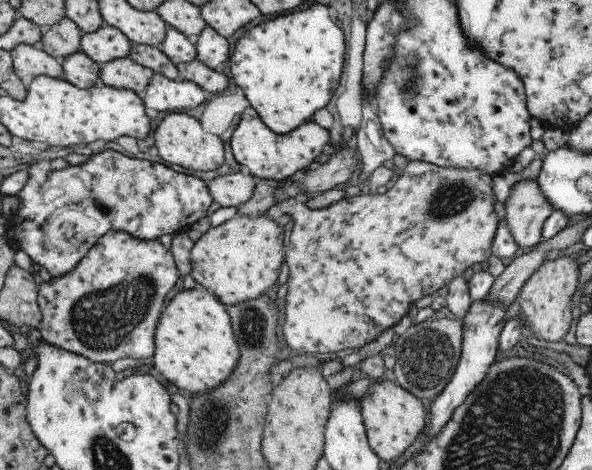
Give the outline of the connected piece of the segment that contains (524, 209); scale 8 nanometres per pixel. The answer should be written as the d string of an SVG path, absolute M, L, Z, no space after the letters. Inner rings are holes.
M537 178L515 183L505 205L504 218L507 219L518 247L533 248L543 239L543 225L554 209L546 201Z

